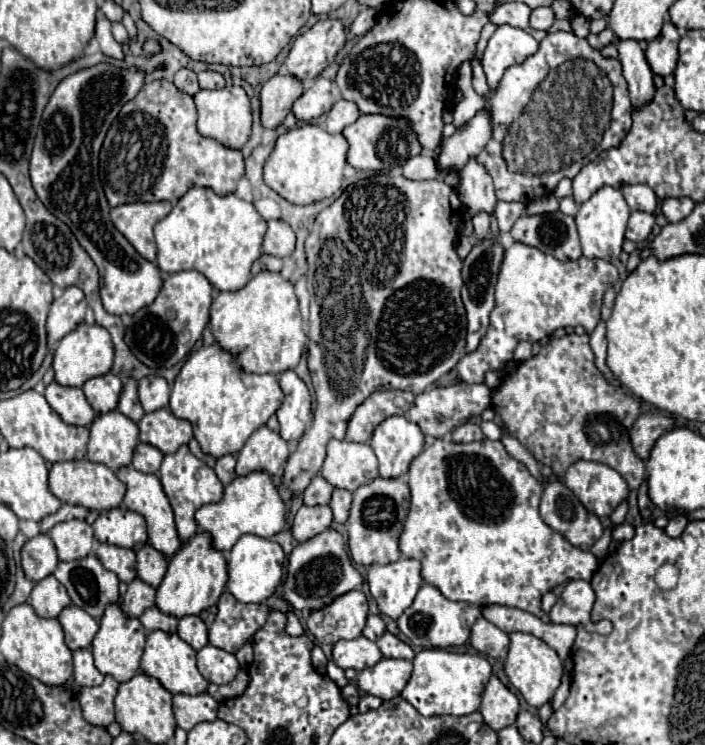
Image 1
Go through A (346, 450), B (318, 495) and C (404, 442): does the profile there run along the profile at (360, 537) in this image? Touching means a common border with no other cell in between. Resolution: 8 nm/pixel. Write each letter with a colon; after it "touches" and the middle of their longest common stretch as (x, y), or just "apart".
A: touches (368, 483)
B: apart
C: touches (392, 477)

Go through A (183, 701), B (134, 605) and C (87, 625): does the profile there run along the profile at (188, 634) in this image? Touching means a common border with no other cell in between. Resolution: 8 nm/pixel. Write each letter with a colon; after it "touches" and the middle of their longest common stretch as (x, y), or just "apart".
A: apart
B: apart
C: apart

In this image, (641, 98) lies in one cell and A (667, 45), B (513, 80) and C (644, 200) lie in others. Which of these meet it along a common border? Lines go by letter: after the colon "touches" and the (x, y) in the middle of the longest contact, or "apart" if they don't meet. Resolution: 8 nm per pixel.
A: touches (647, 61)
B: touches (626, 84)
C: apart

